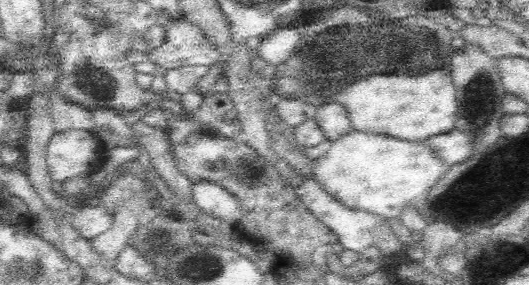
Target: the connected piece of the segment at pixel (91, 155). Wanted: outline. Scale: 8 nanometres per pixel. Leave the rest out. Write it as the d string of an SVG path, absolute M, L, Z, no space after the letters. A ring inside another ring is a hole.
M66 130L54 134L46 154L50 180L64 182L90 174L92 162L98 162L98 152L100 140L94 132Z

